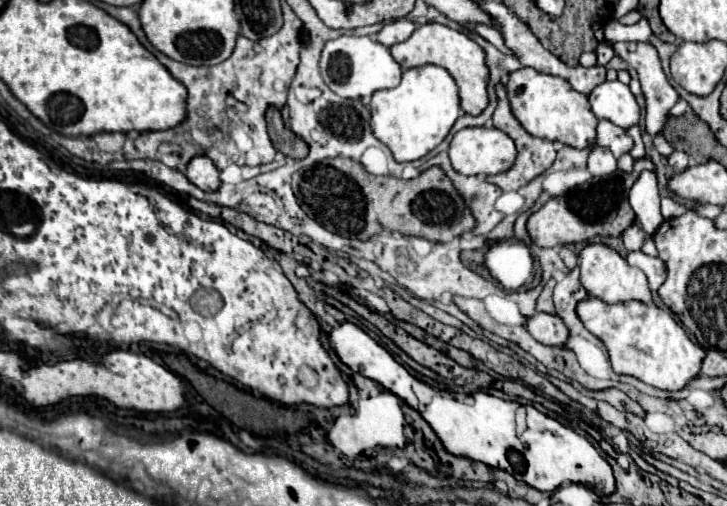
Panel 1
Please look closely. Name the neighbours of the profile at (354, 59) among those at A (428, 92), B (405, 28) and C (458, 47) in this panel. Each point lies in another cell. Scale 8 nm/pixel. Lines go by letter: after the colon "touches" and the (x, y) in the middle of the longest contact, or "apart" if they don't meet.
A: touches (387, 88)
B: touches (380, 42)
C: touches (394, 60)

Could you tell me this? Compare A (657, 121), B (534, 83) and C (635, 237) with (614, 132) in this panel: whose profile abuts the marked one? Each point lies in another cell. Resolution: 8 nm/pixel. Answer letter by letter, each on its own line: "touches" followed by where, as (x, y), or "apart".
A: apart
B: touches (594, 132)
C: apart

